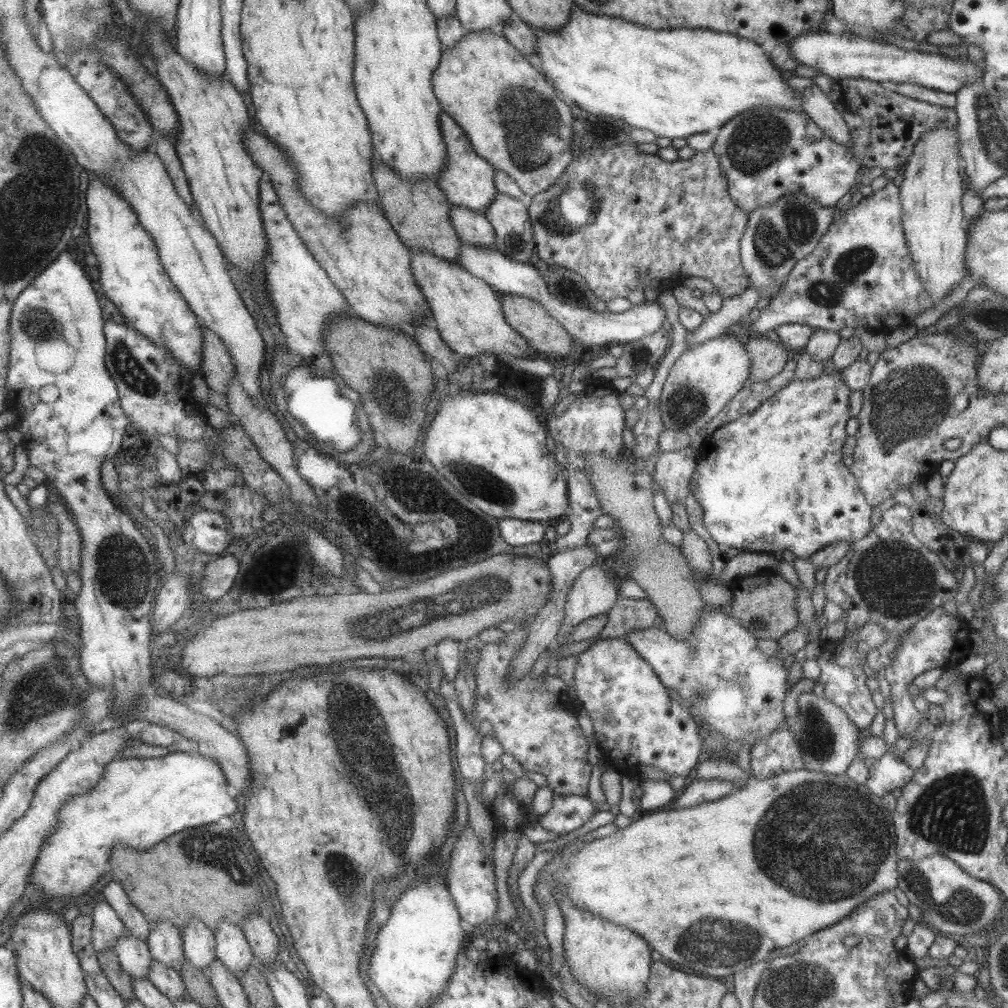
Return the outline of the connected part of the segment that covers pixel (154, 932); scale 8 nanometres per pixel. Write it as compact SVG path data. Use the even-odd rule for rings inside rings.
M167 920L156 922L147 934L146 944L152 960L173 968L176 972L180 971L181 963L186 959L179 928Z

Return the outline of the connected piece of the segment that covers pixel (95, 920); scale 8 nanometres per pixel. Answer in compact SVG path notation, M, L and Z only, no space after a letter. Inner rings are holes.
M104 900L97 902L92 912L91 947L100 952L112 946L117 940L127 936L127 930L113 908Z

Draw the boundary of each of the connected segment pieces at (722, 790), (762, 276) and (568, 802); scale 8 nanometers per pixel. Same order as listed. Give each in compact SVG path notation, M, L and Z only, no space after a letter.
M695 778L671 804L667 804L667 810L693 807L707 801L717 800L729 795L735 788L736 786L727 780Z
M801 192L779 196L773 204L757 206L747 214L748 222L739 238L740 262L750 286L761 292L761 298L771 296L783 284L791 268L814 248L819 237L833 221L834 207L819 206Z
M553 793L551 808L535 821L545 830L561 836L583 826L596 811L585 795Z

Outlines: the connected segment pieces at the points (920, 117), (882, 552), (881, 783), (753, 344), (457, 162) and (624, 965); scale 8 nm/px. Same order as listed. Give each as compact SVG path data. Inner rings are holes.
M839 78L832 82L828 99L849 129L851 140L844 146L860 166L875 166L893 174L908 160L923 132L929 132L939 124L949 128L957 126L955 109L906 98L893 92L887 84L863 78Z
M895 503L895 505L881 514L879 522L863 536L861 540L851 544L848 555L843 556L837 564L827 568L827 574L823 583L824 596L829 602L834 602L842 610L845 610L845 630L847 634L857 632L863 624L877 624L881 630L887 632L883 643L877 647L871 647L867 651L866 665L873 671L883 670L893 663L895 657L895 645L903 635L907 635L909 627L917 623L919 618L927 616L934 608L943 606L945 601L952 600L958 588L955 576L940 564L939 556L923 546L913 534L911 534L911 508L907 505ZM915 616L915 622L901 622L903 618Z
M887 751L879 758L870 759L865 785L873 795L882 797L893 788L903 788L911 780L913 773L915 770Z
M772 335L751 336L744 347L750 360L746 384L769 380L781 372L789 358L786 346Z
M439 112L437 119L445 143L445 164L437 176L436 184L451 204L481 213L497 194L493 184L495 169L482 156L477 156L465 131L446 112Z
M563 893L558 902L564 919L563 951L559 958L559 972L567 971L580 986L579 995L585 1000L597 997L617 998L620 991L626 992L628 1000L641 997L650 977L651 946L635 932L620 928L611 922L596 918L587 910L576 908Z

